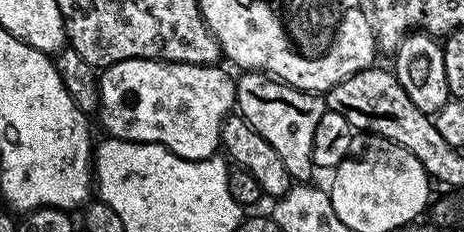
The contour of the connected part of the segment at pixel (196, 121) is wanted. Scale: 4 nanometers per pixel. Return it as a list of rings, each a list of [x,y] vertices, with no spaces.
[[[125,59],[106,66],[98,74],[99,121],[112,138],[121,141],[140,141],[150,145],[164,145],[181,159],[205,161],[216,156],[220,148],[219,136],[223,121],[236,108],[235,81],[218,64],[194,65],[153,59]]]

